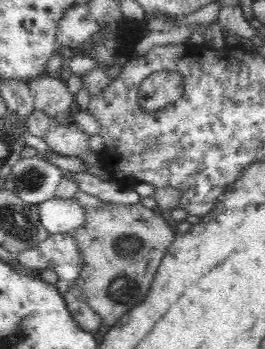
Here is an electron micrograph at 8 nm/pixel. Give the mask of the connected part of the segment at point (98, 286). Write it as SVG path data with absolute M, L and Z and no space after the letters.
M174 188L155 189L154 199L162 210L161 214L141 202L118 204L101 201L98 206L82 206L83 221L69 232L80 258L77 277L71 284L80 291L88 308L103 318L106 327L147 297L166 247L176 235L169 211L177 208L178 198L180 192Z

